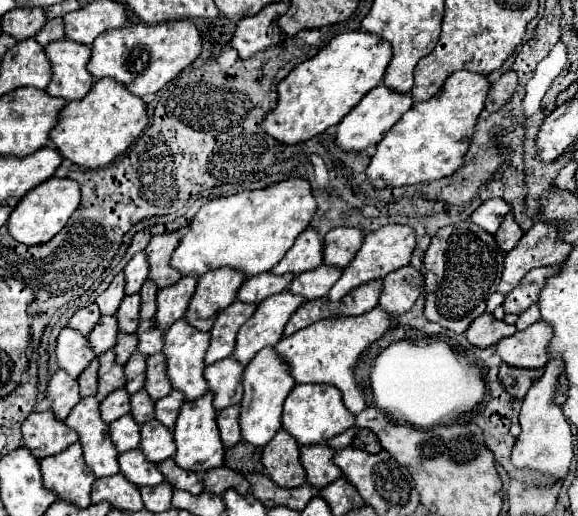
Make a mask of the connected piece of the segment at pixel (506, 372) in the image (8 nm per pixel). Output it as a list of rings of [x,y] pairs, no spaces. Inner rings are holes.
[[[501,364],[501,368],[499,368],[499,380],[501,380],[505,392],[519,400],[527,394],[531,384],[541,378],[541,374],[543,374],[541,368],[525,370],[525,368],[513,368],[507,364]]]

